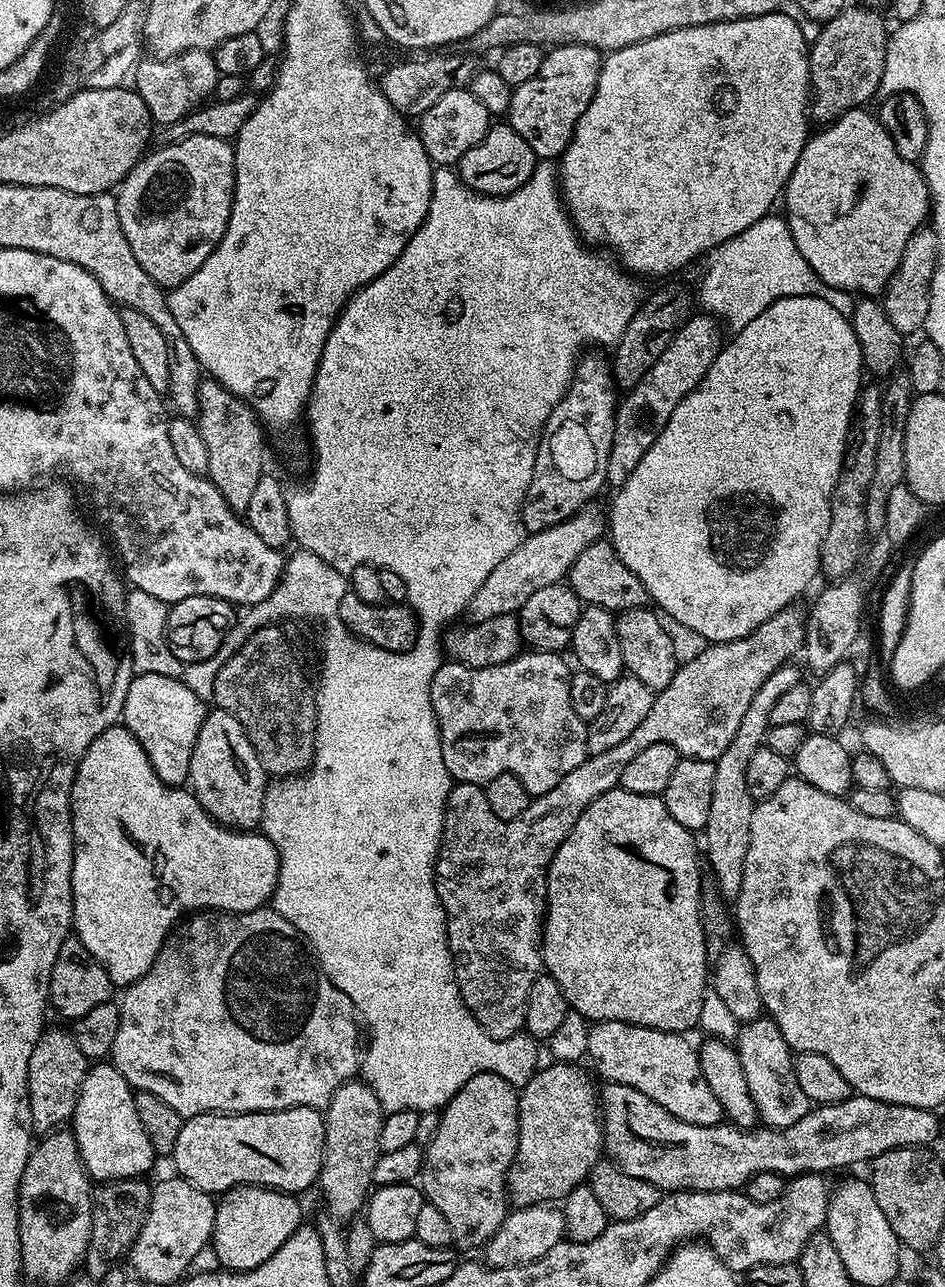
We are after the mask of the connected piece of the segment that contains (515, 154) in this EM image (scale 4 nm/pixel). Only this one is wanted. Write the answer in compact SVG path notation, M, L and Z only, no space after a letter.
M496 122L489 127L484 140L478 142L466 154L462 154L458 165L458 175L467 188L472 188L483 196L505 196L521 188L536 169L538 157L532 153L532 148L512 129L507 122Z

